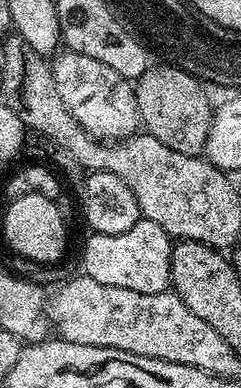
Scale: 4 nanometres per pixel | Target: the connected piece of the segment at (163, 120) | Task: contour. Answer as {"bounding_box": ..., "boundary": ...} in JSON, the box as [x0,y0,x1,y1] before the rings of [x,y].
{"bounding_box":[135,65,207,156],"boundary":[[[150,65],[139,79],[135,80],[137,109],[143,130],[154,136],[162,145],[178,153],[199,156],[205,150],[207,130],[192,131],[196,127],[196,118],[204,107],[205,84],[188,71],[175,65],[156,67]]]}

